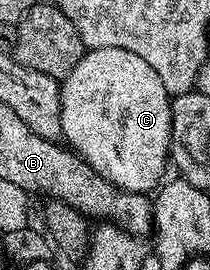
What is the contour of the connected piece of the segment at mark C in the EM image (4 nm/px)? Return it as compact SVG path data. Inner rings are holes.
M93 48L85 51L84 56L70 71L59 81L60 86L60 131L67 147L93 167L98 174L102 174L104 180L109 180L114 186L125 188L127 192L151 193L161 183L160 175L170 164L170 149L172 147L172 102L166 86L158 79L158 74L144 59L138 58L138 54L130 54L125 48Z

